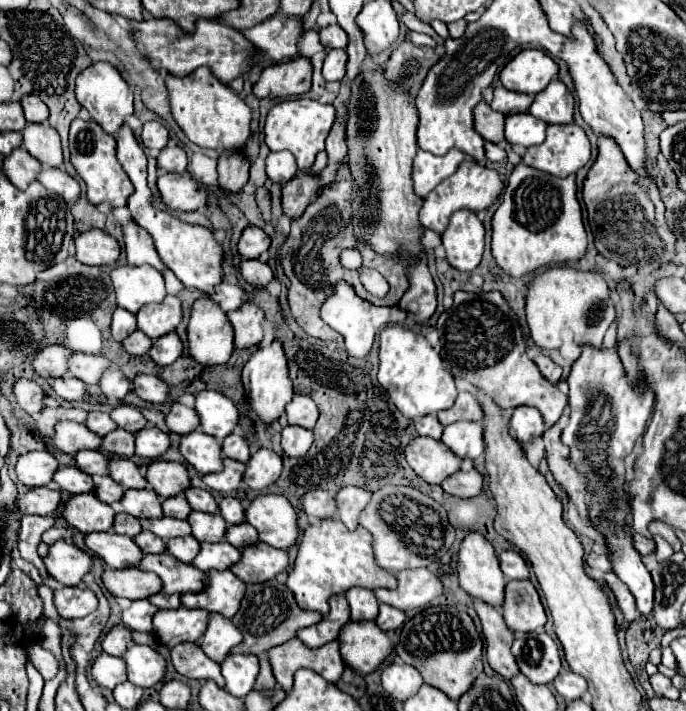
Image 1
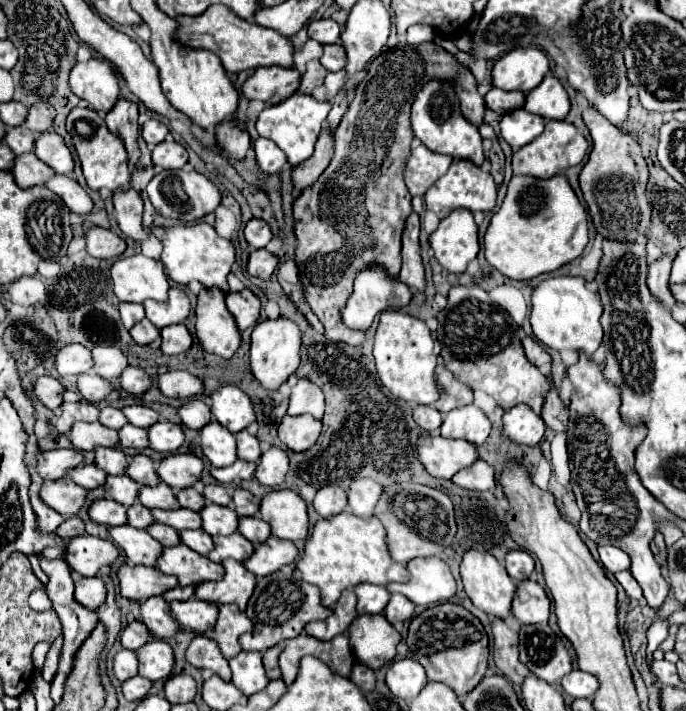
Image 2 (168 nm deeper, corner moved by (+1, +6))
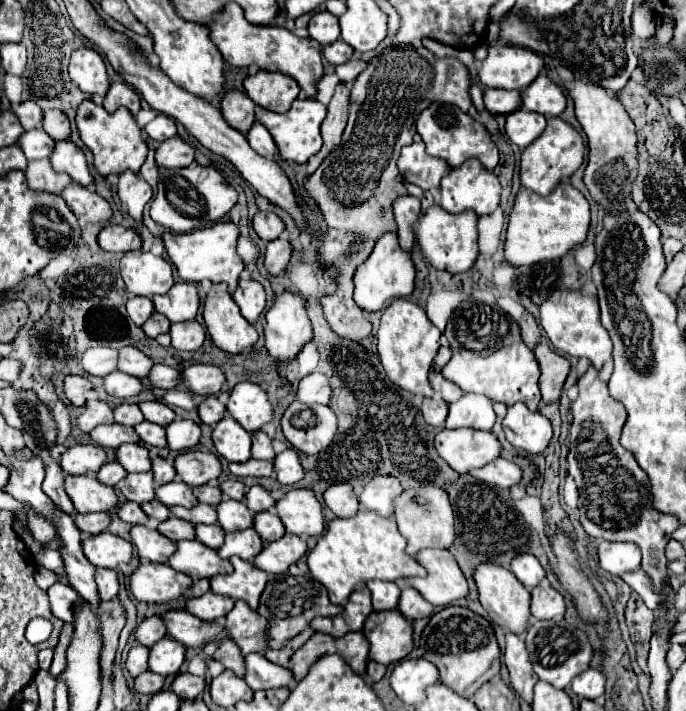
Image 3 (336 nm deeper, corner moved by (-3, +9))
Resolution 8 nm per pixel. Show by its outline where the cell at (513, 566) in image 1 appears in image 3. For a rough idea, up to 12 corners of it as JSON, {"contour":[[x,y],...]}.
{"contour":[[519,554],[511,572],[527,590],[545,578],[533,554]]}

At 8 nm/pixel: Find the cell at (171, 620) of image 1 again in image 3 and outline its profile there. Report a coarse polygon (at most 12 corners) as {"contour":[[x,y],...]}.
{"contour":[[207,592],[189,598],[187,610],[205,622],[221,620],[233,608],[229,596]]}

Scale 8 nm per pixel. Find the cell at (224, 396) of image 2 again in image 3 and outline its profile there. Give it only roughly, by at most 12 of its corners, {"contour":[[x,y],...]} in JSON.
{"contour":[[253,382],[233,388],[227,412],[249,432],[273,420],[267,392]]}

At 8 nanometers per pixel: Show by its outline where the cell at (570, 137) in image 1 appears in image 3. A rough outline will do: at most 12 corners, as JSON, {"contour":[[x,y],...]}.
{"contour":[[561,118],[521,154],[521,186],[549,196],[583,164],[581,134]]}

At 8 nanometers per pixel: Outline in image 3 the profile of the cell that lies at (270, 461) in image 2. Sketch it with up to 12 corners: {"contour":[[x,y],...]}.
{"contour":[[293,448],[277,454],[275,474],[285,486],[303,478],[299,456]]}

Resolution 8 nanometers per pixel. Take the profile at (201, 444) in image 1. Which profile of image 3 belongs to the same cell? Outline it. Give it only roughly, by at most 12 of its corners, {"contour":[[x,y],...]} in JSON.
{"contour":[[231,416],[213,430],[219,456],[251,458],[251,434]]}

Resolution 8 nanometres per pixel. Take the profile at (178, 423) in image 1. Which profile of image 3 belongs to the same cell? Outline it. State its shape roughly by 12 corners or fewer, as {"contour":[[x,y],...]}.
{"contour":[[217,396],[199,404],[199,416],[213,426],[225,416],[225,404]]}

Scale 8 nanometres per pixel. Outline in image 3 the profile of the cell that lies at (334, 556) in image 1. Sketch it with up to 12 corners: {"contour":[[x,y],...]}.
{"contour":[[393,516],[335,518],[307,556],[335,604],[425,576]]}

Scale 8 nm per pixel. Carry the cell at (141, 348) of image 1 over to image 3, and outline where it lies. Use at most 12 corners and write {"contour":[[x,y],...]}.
{"contour":[[153,312],[141,328],[149,338],[169,332],[163,314]]}

